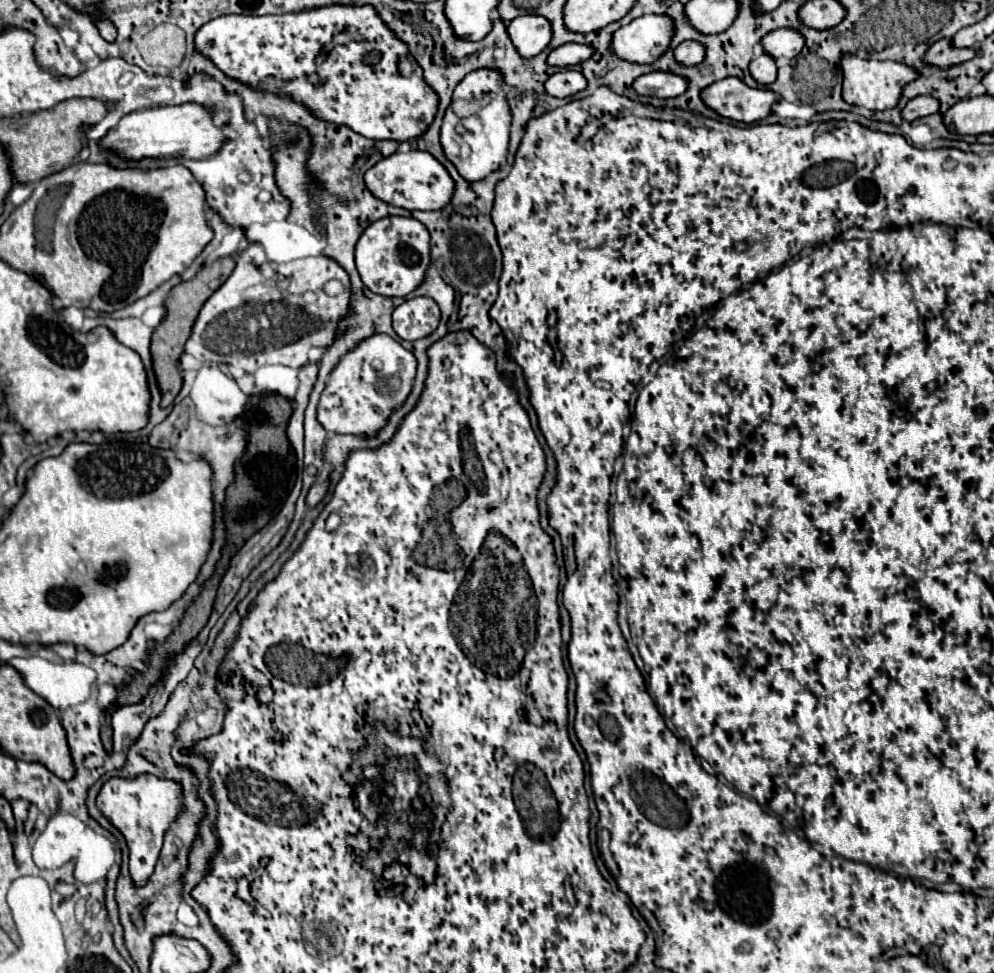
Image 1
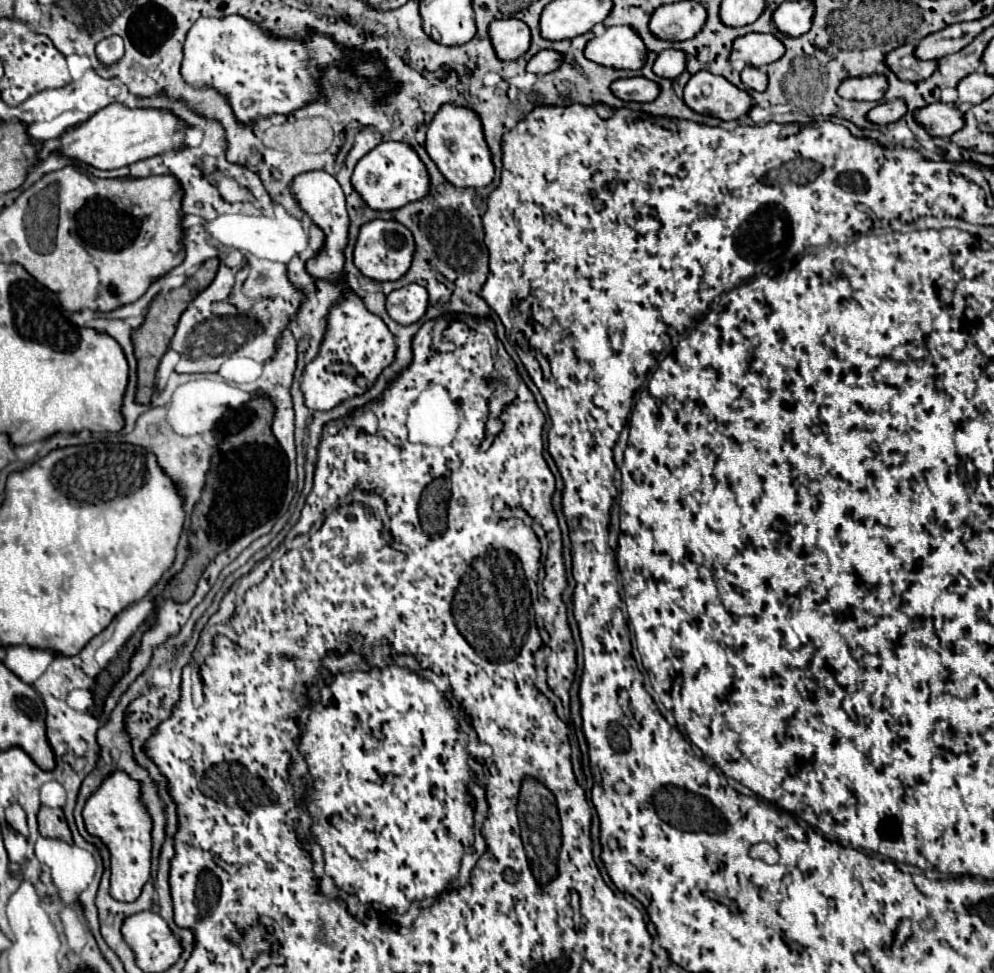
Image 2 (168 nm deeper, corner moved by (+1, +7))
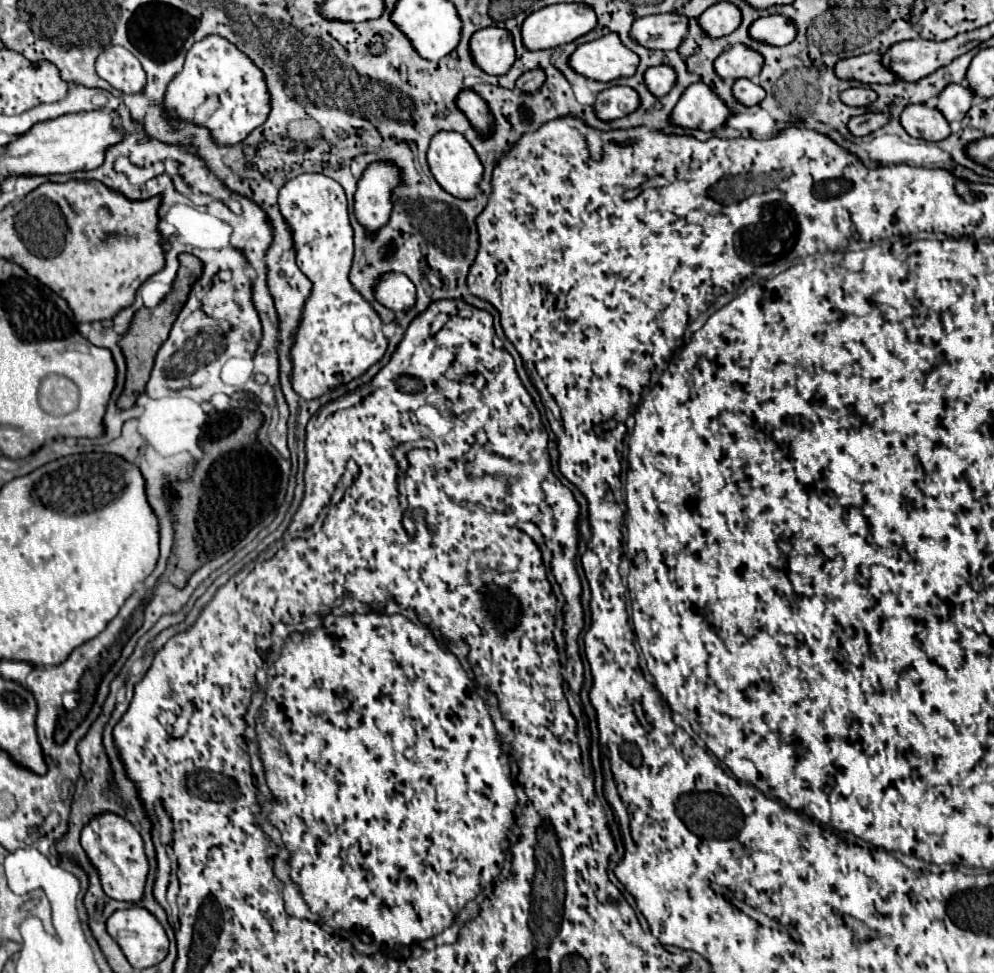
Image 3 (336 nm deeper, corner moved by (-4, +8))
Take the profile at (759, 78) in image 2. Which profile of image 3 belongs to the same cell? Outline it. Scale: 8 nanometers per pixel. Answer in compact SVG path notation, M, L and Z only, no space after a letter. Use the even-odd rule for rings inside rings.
M739 78L733 84L733 96L743 106L755 106L765 98L765 90L747 78Z

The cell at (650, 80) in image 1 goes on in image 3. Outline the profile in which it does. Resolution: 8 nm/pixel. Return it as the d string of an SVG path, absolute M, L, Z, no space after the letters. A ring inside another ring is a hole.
M613 86L597 94L593 112L599 120L611 122L635 112L639 106L639 96L629 86Z

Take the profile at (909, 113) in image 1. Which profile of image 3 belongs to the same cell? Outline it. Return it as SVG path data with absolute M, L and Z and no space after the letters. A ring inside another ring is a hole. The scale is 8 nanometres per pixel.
M867 112L863 116L855 116L847 122L847 128L853 136L867 136L869 132L885 126L889 122L887 114L879 114L879 112Z

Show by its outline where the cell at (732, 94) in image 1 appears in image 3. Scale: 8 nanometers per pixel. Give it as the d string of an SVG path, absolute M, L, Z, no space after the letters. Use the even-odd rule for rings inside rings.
M691 84L675 104L669 122L681 128L699 128L711 132L725 124L729 108L705 84Z

